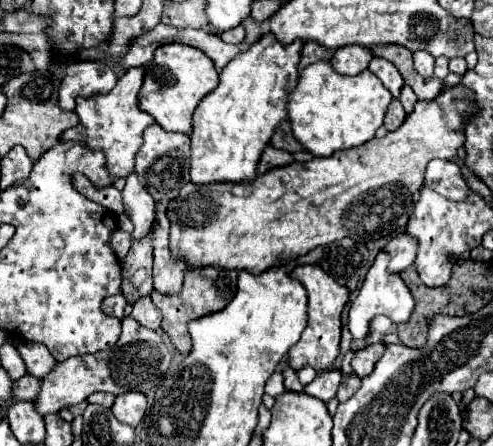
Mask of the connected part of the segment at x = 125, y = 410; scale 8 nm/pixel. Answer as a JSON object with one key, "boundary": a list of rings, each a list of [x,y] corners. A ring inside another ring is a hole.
{"boundary":[[[127,392],[127,394],[115,398],[115,404],[113,404],[111,410],[113,410],[113,414],[119,422],[135,428],[145,416],[147,396],[141,394],[141,392]]]}

